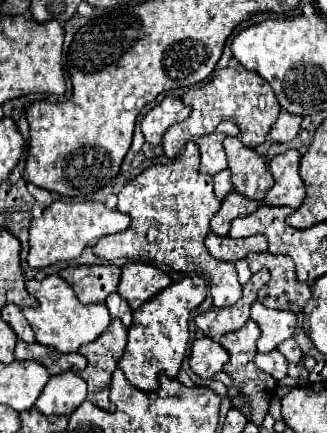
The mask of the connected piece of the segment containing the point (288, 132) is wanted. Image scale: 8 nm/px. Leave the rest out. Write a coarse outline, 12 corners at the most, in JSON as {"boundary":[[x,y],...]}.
{"boundary":[[281,112],[269,138],[289,142],[297,136],[301,118]]}

